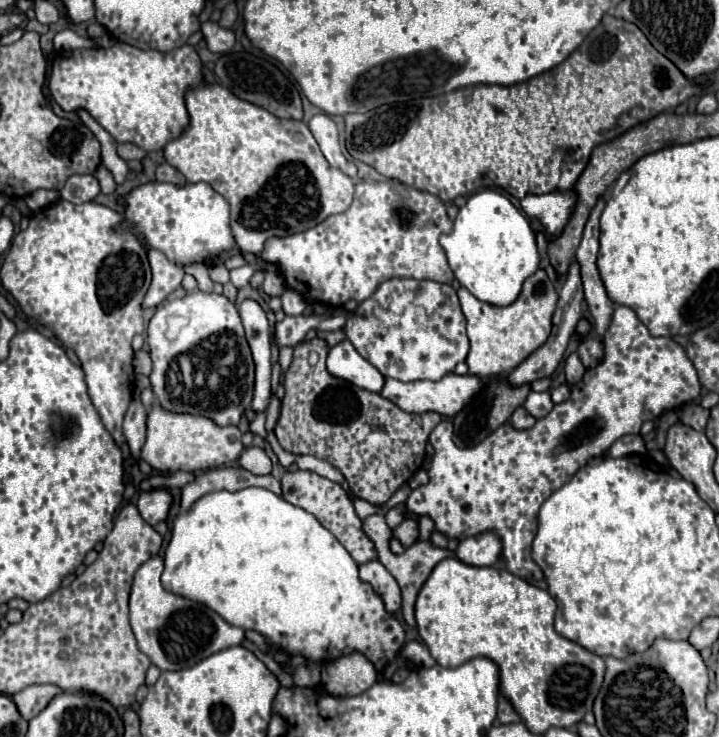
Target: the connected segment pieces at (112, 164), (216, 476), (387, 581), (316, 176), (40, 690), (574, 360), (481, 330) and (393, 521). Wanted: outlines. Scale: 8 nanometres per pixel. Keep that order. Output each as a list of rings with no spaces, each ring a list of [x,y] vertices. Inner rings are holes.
[[[79,111],[79,117],[81,117],[81,121],[91,129],[91,133],[99,139],[99,143],[101,143],[101,161],[103,161],[103,165],[113,173],[113,177],[115,177],[115,181],[117,183],[123,183],[125,181],[125,175],[127,175],[127,163],[115,153],[115,139],[87,113],[87,111]]]
[[[229,465],[229,467],[217,467],[217,469],[207,469],[195,475],[195,481],[187,483],[181,489],[181,509],[189,509],[197,497],[203,497],[205,493],[227,489],[227,491],[239,491],[245,487],[263,487],[269,489],[277,495],[281,495],[281,483],[273,475],[253,475],[247,469],[239,465]]]
[[[369,561],[369,563],[359,565],[359,579],[369,583],[373,591],[383,599],[387,613],[395,613],[401,607],[399,585],[379,561]]]
[[[203,83],[199,87],[187,89],[185,105],[189,113],[189,125],[177,139],[165,145],[165,159],[169,165],[177,167],[189,183],[205,181],[227,199],[231,205],[231,229],[243,253],[257,255],[263,251],[265,239],[273,235],[287,237],[301,233],[319,225],[329,215],[349,209],[355,187],[353,179],[327,163],[303,121],[279,119],[263,107],[235,97],[227,87],[219,83]]]
[[[31,685],[25,687],[23,691],[13,695],[13,701],[21,713],[21,717],[25,717],[27,721],[33,719],[37,713],[41,713],[41,709],[45,709],[45,705],[59,693],[61,689],[57,685]]]
[[[571,353],[571,355],[565,359],[565,377],[567,377],[567,383],[573,385],[573,383],[581,381],[583,373],[585,373],[585,367],[583,367],[579,355],[577,355],[577,353]]]
[[[537,269],[525,283],[521,289],[521,295],[507,307],[497,307],[491,303],[483,303],[479,299],[475,299],[475,295],[471,295],[465,287],[459,287],[457,291],[459,295],[459,303],[463,309],[463,315],[467,319],[467,337],[469,337],[469,355],[465,359],[465,363],[469,365],[469,373],[477,375],[477,377],[491,377],[491,375],[505,375],[509,371],[513,371],[521,361],[525,361],[537,347],[541,347],[549,333],[551,333],[551,315],[557,303],[557,289],[555,283],[547,277],[547,273],[543,269]]]
[[[401,503],[401,505],[393,507],[393,509],[389,509],[389,511],[385,513],[387,525],[389,525],[391,529],[395,529],[395,527],[405,519],[405,515],[407,515],[407,507],[405,507],[405,503]]]

